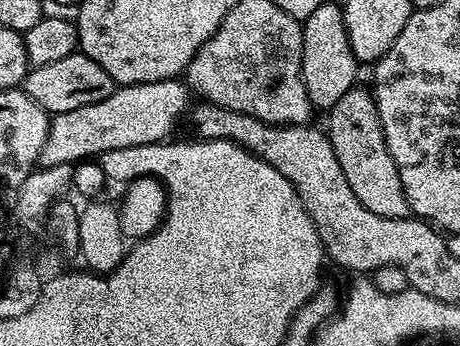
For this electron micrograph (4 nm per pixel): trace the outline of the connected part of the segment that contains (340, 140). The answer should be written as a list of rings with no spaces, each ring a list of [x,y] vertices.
[[[362,85],[351,87],[349,93],[329,109],[328,115],[331,116],[325,130],[331,139],[333,153],[337,153],[337,161],[341,161],[341,173],[345,173],[349,189],[353,189],[353,197],[357,197],[369,213],[377,213],[377,217],[408,218],[412,209],[405,197],[405,185],[401,185],[401,173],[397,173],[397,165],[385,145],[374,94]]]

